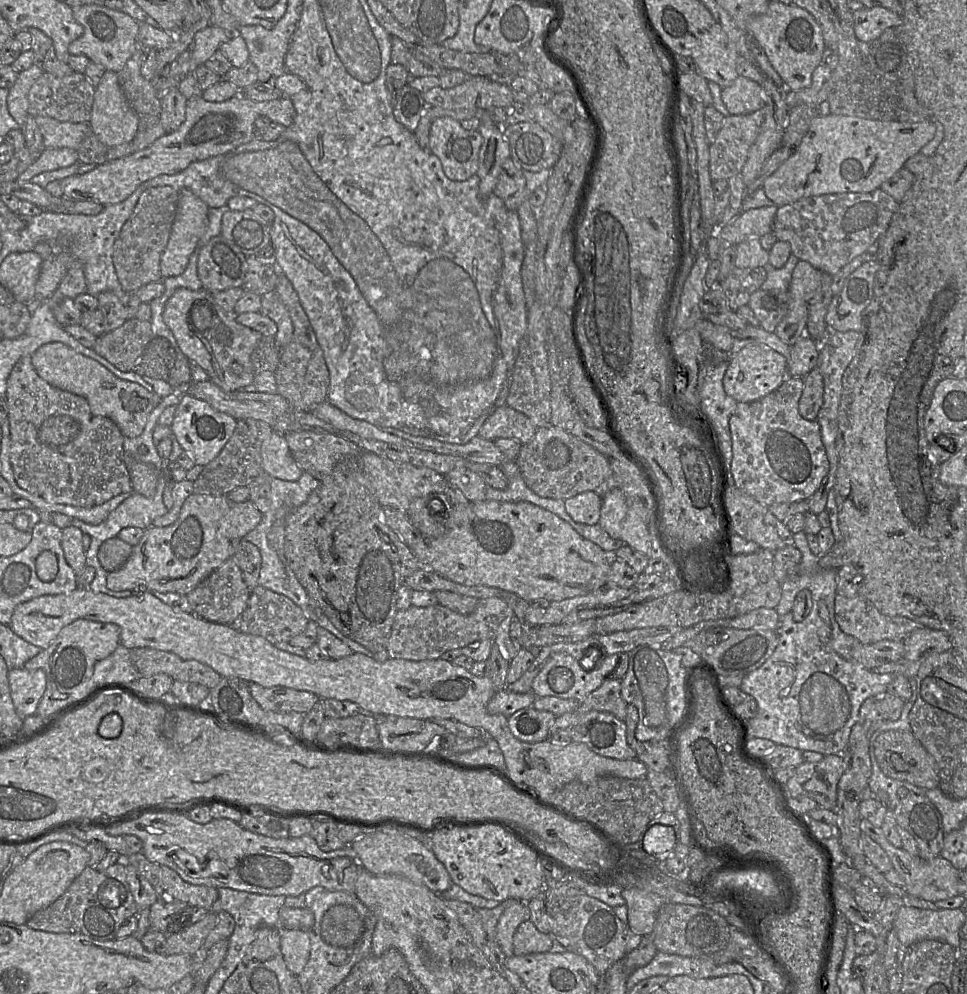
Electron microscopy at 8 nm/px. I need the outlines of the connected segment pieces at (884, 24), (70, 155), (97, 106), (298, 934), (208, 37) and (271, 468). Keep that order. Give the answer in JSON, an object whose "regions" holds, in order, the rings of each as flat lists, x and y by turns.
{"regions":[[[882,6,863,7,852,13,855,36,862,42,878,38,882,32,901,24,901,17]],[[45,148,38,159,18,177,18,181,30,181,42,172,71,166,78,161,77,150,71,148]],[[106,70,95,89,90,128,107,146,130,142,137,133,141,116,127,101,117,74]],[[282,930,281,952,287,968,298,976,305,968,311,952,308,932,301,930]],[[212,25,197,32,191,45,190,71,195,72,198,66,205,64,220,45,230,41,231,37,226,30]],[[273,432,261,448,262,467,272,478,296,481,302,474,302,468,294,460,285,435]]]}

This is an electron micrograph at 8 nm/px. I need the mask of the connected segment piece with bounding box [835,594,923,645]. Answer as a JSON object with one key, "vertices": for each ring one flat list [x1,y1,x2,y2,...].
{"vertices":[[836,594,835,620,842,632,868,645,882,640,904,641,920,623,901,616,882,614,868,599]]}

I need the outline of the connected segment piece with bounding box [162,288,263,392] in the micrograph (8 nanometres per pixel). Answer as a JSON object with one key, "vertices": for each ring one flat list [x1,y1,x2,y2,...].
{"vertices":[[178,288,166,302,162,316,165,324,173,333,181,352,192,364,198,365,207,373,209,381,226,392,242,390,253,382,256,374,251,362,251,354,263,336,238,323,235,315,226,313,215,303,210,292,204,289]]}

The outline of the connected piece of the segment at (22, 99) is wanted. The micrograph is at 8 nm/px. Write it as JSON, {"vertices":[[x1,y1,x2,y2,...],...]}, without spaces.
{"vertices":[[34,63,30,68,24,70,18,74,18,77,13,84,13,86,8,90,8,97,7,97,7,107,10,115,14,118,14,120,19,124,21,127,25,125,27,117,28,117,28,94,32,87,32,85,39,79,44,73,44,70,41,68,40,63]]}

